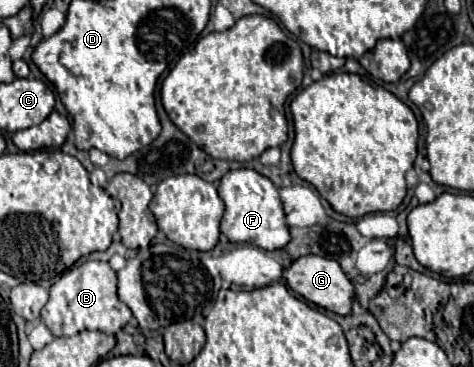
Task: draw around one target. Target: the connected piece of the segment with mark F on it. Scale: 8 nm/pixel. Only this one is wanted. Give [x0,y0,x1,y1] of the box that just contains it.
[218,168,290,250]

